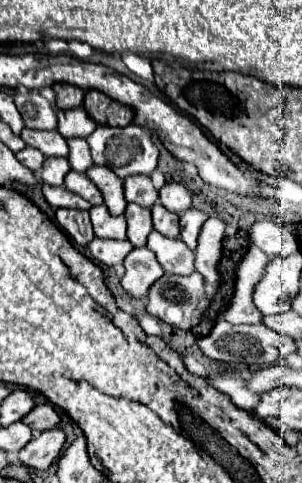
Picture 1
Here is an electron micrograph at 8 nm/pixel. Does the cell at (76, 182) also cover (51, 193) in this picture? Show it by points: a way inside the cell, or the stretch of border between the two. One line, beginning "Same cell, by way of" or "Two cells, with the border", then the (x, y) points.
Two cells, with the border (64, 185), (67, 190), (78, 194), (87, 202), (90, 202), (92, 206)

